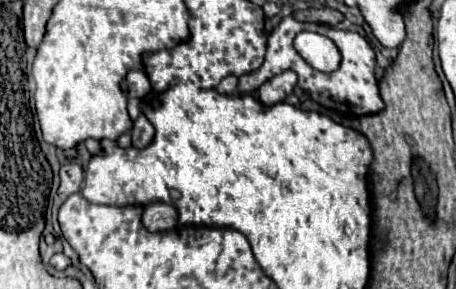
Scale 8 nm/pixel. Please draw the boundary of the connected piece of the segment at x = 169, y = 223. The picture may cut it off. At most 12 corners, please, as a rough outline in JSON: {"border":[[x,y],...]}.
{"border":[[151,203],[143,211],[149,231],[169,231],[177,225],[177,209]]}

